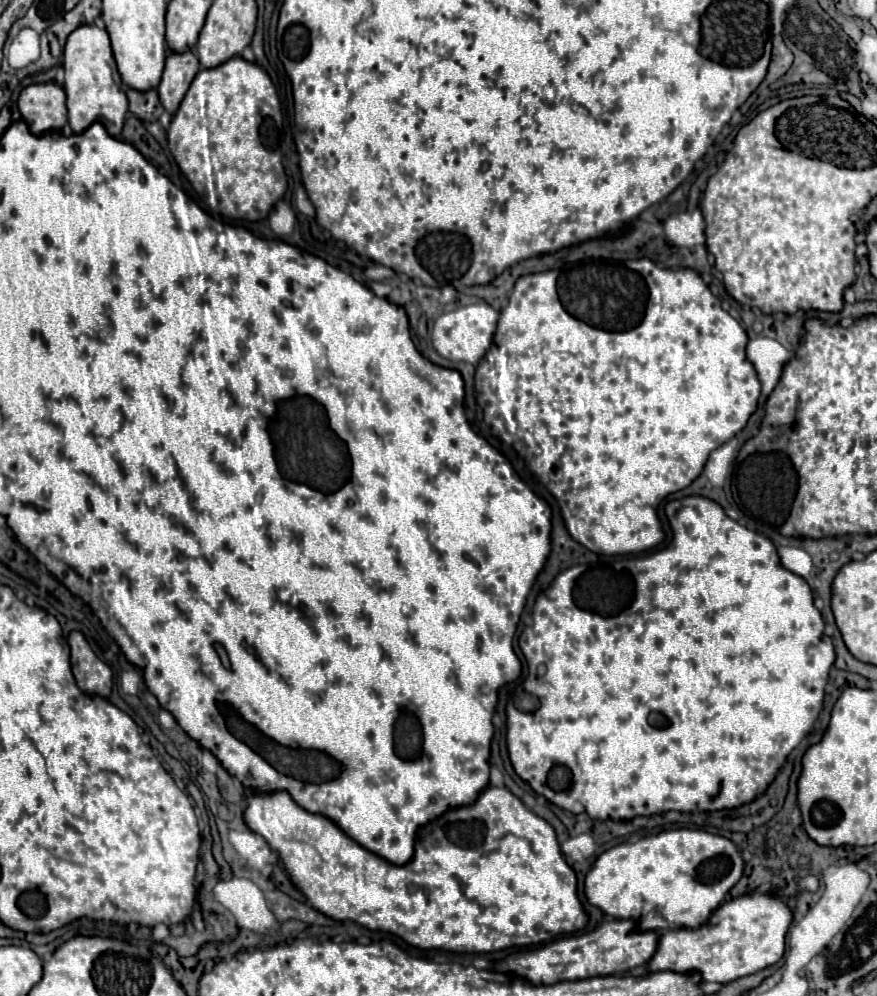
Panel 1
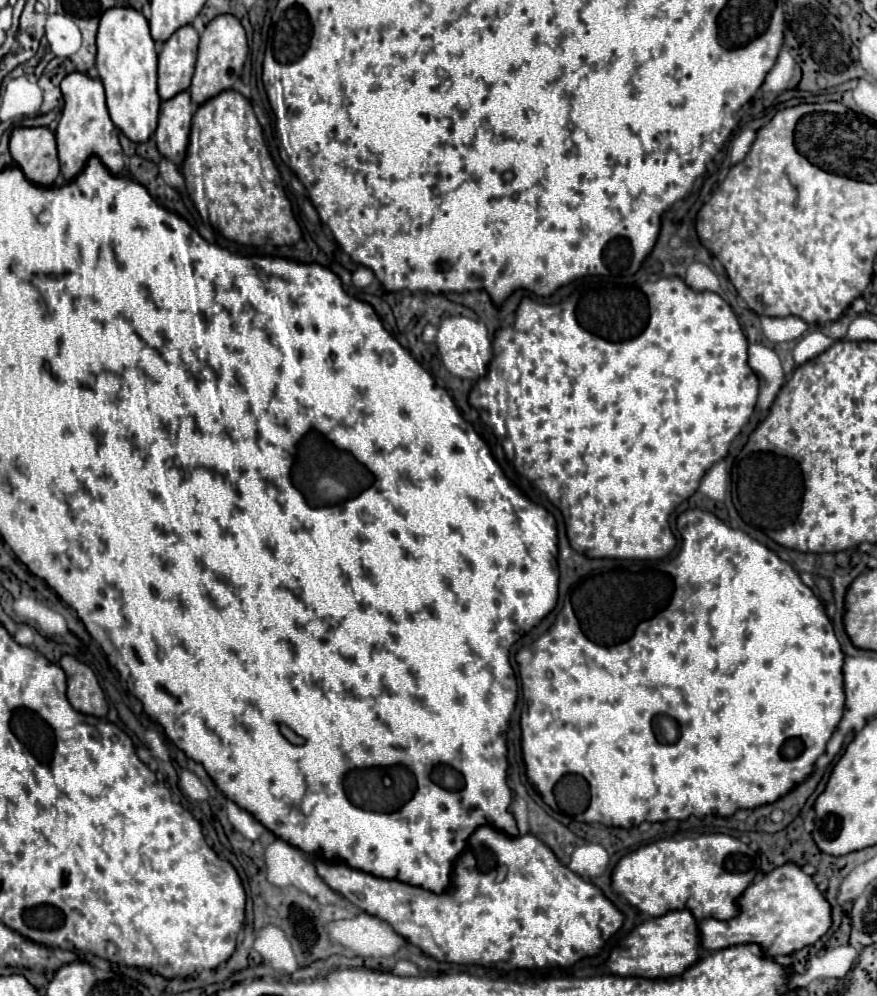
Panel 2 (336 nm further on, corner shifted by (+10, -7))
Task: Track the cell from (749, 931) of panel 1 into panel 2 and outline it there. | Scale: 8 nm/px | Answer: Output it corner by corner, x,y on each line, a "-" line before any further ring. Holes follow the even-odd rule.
786,863
766,873
738,897
740,915
730,921
704,919
700,923
702,947
708,951
726,949
742,943
758,943
768,957
790,955
818,941
832,925
832,909
814,879
798,865

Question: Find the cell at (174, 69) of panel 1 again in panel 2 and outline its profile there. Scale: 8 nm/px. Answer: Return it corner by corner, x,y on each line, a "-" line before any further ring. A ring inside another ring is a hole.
186,91
178,93
168,101
162,101
160,105
158,129
154,133
154,141
160,155
170,159
178,167
182,167
186,157
190,139
190,121
194,113
196,105
192,105
192,99

